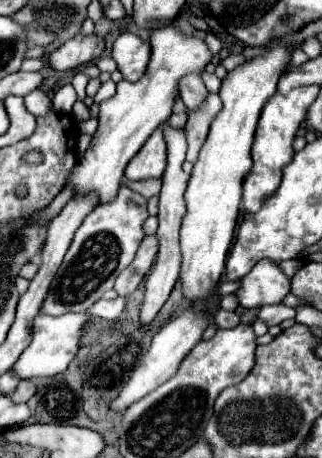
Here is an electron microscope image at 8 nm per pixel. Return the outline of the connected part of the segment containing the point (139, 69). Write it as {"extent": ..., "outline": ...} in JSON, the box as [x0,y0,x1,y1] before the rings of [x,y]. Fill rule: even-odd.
{"extent":[111,32,151,82],"outline":[[[123,32],[115,40],[111,56],[115,58],[123,78],[131,80],[131,82],[137,82],[147,70],[147,62],[149,62],[149,56],[151,56],[151,46],[145,40],[141,40],[139,36],[135,36],[131,32]]]}

